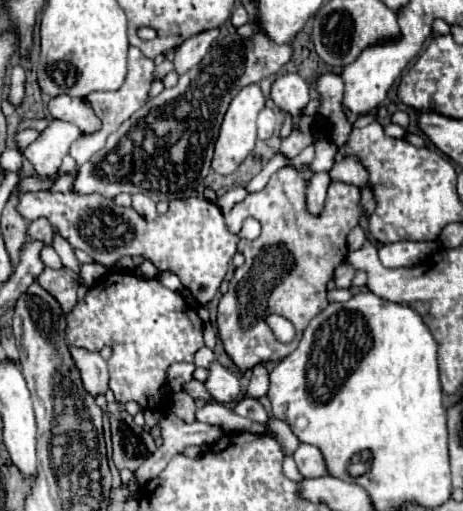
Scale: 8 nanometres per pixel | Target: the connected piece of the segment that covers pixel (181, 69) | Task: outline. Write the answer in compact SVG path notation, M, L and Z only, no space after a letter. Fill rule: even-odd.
M206 30L200 32L196 36L190 36L188 40L184 40L178 48L176 48L176 56L174 56L174 70L178 74L188 72L190 68L194 68L196 64L200 64L200 60L204 58L204 54L210 50L212 42L218 38L218 30Z

